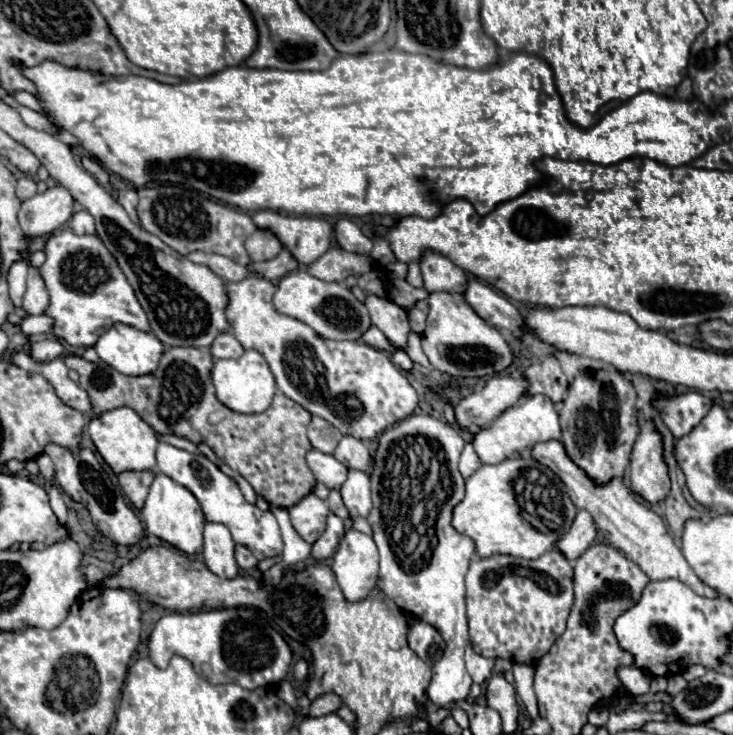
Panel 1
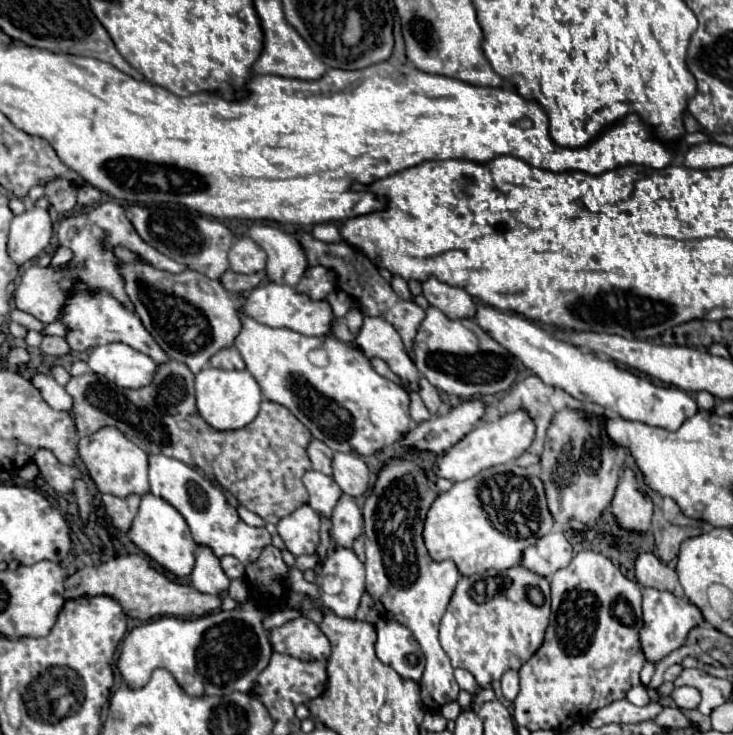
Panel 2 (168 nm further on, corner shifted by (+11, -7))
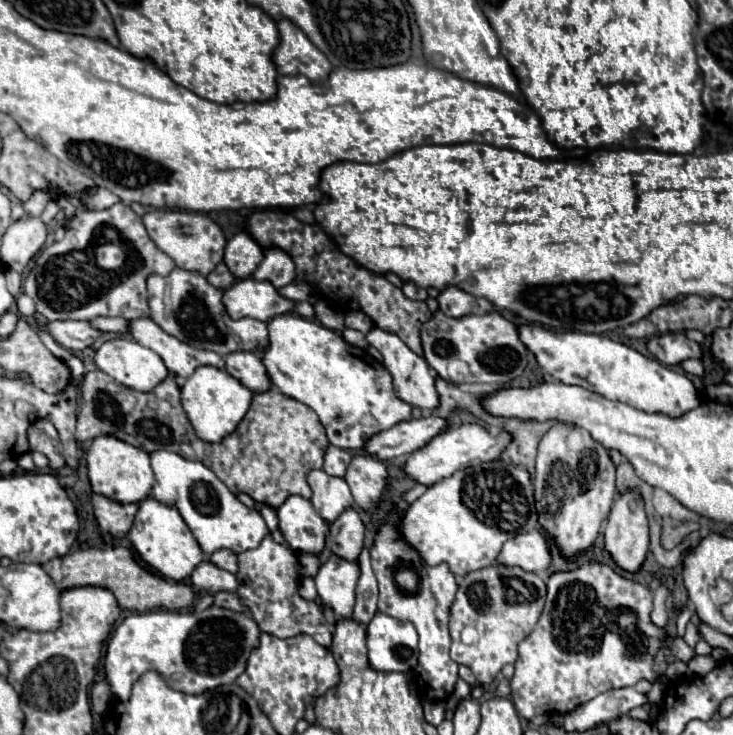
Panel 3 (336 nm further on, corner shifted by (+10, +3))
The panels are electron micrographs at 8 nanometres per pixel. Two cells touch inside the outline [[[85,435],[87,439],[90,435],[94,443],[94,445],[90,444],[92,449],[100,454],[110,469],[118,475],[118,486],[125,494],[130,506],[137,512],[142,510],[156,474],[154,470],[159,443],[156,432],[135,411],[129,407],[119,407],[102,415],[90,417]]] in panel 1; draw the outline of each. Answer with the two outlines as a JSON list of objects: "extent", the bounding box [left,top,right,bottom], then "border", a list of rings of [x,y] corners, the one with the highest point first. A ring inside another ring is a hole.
[{"extent":[85,407,159,475],"border":[[[119,407],[119,409],[102,413],[102,415],[90,417],[86,425],[85,435],[87,439],[90,435],[90,439],[94,443],[94,445],[90,444],[92,449],[100,454],[116,475],[128,471],[155,470],[159,436],[129,407]]]},{"extent":[118,470,156,512],"border":[[[153,470],[133,472],[128,471],[118,475],[118,486],[125,494],[130,506],[137,512],[142,510],[146,502],[150,485],[156,472]]]}]

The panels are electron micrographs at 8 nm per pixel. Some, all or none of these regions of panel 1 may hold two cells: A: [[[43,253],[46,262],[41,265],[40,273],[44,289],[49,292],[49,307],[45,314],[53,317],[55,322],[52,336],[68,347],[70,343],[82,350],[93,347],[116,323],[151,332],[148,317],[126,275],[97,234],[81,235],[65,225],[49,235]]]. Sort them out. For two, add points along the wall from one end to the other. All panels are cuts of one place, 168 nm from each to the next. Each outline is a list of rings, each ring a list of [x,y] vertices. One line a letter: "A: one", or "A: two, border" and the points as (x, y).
A: one

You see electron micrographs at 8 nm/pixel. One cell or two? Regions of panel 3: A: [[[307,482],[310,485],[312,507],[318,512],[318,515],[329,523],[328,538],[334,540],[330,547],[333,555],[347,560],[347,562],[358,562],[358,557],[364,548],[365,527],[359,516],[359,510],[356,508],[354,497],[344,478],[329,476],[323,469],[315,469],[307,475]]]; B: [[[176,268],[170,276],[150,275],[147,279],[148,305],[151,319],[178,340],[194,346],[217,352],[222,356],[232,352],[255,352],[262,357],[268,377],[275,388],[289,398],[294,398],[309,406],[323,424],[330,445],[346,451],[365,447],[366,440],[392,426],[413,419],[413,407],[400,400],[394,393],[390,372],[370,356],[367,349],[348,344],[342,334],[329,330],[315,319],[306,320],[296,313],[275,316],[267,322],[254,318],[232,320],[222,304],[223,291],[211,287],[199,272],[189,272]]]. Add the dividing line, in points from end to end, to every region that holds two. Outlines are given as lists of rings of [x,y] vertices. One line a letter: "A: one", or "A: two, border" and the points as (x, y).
A: two, border (355, 508), (349, 507), (329, 523)
B: two, border (267, 322), (268, 342), (260, 353)

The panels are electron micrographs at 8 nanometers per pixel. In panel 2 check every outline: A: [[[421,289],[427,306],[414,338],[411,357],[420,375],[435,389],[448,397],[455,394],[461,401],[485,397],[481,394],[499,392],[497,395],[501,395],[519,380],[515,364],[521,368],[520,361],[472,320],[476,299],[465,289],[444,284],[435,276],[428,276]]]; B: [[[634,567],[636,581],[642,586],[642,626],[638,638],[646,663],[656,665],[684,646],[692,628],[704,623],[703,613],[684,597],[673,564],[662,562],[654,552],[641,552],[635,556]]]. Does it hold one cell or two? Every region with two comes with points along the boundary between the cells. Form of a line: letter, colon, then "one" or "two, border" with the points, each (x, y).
A: two, border (427, 305), (430, 304), (438, 307), (451, 318), (471, 318)
B: two, border (642, 587), (650, 586), (661, 590), (666, 589), (677, 596), (683, 597)

